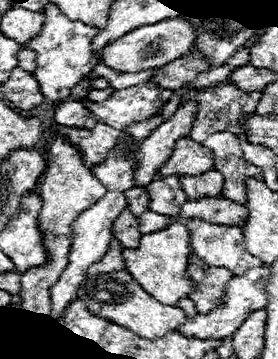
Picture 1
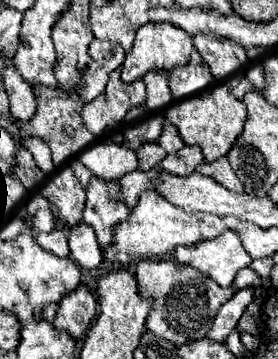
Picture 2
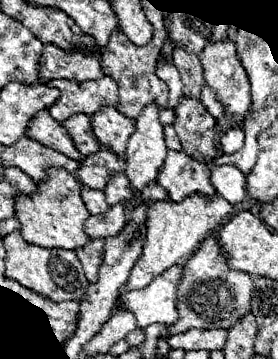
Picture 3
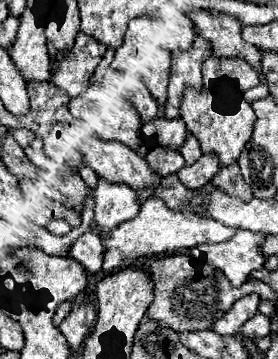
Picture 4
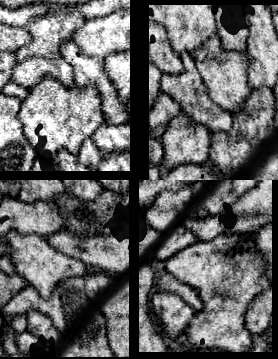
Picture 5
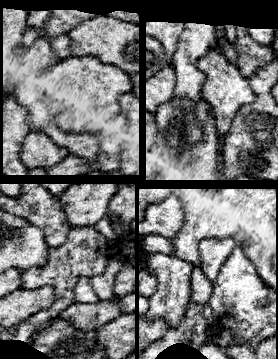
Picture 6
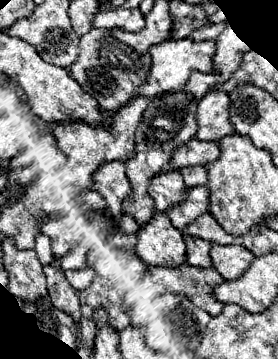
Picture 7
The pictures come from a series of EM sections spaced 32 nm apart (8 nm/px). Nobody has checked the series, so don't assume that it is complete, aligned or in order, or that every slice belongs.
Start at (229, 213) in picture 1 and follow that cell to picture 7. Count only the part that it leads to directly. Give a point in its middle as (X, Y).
(230, 260)

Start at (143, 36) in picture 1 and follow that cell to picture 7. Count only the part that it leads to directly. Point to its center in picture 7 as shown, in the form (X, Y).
(27, 281)

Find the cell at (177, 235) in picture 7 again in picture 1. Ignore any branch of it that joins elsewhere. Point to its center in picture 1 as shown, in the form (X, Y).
(186, 156)

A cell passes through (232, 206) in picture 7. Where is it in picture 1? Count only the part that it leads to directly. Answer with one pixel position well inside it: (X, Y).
(158, 265)

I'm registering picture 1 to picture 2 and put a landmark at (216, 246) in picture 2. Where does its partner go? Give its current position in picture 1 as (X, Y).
(37, 244)

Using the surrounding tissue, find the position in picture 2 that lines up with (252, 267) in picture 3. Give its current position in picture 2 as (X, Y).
(140, 318)

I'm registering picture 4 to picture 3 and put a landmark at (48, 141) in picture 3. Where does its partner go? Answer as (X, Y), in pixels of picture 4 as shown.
(163, 78)

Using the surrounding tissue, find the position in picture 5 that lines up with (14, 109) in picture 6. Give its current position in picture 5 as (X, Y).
(80, 39)

